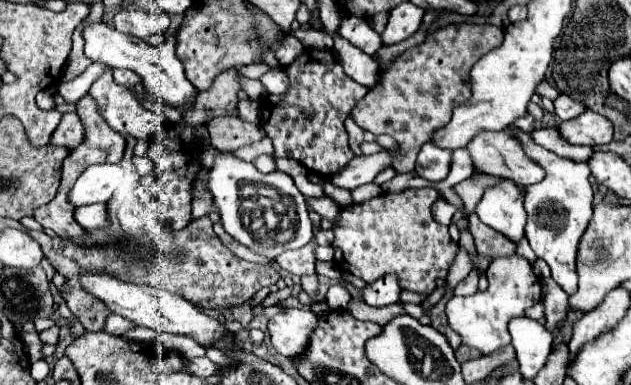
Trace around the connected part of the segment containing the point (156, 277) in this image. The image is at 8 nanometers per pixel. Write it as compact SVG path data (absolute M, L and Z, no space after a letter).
M200 217L194 219L188 227L176 231L176 233L166 233L154 241L148 239L140 239L132 233L126 233L124 239L120 241L112 241L108 245L92 245L92 247L74 247L74 241L70 239L60 239L60 237L50 237L44 231L30 231L30 235L42 245L44 255L48 257L48 261L54 265L56 271L60 271L66 279L68 285L62 291L62 297L66 301L66 305L70 307L70 311L80 319L80 323L84 325L86 331L100 331L106 325L106 317L110 315L108 307L102 301L96 301L96 297L92 297L82 285L80 285L80 273L90 273L92 269L100 271L100 273L108 273L120 281L128 281L128 283L138 283L138 285L158 285L164 287L170 293L176 293L184 299L188 299L190 303L196 303L204 309L230 309L236 305L244 305L258 289L274 285L280 279L280 273L270 267L270 265L256 265L256 263L248 263L240 257L236 257L230 249L226 249L222 245L222 241L216 237L214 229L212 229L212 221L210 217Z

